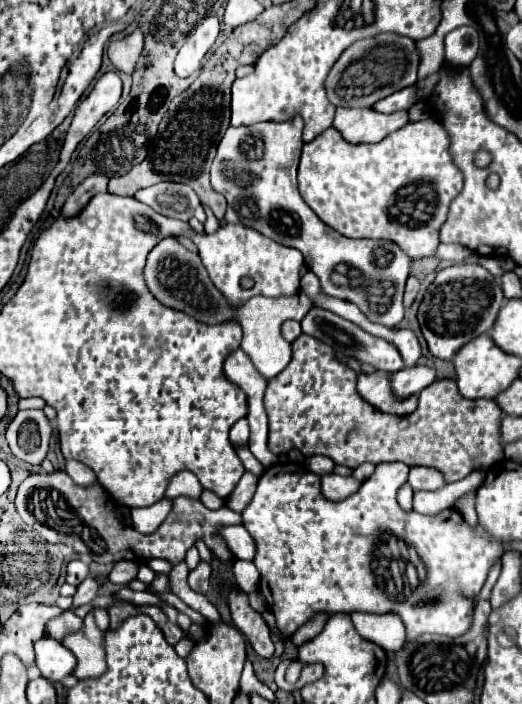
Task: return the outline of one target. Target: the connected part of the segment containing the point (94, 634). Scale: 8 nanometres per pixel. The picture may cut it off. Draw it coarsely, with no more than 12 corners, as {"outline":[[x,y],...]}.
{"outline":[[87,614],[61,644],[77,658],[75,678],[105,672],[103,632]]}

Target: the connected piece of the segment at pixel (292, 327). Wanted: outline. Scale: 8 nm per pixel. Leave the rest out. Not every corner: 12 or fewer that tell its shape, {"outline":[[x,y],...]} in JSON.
{"outline":[[285,322],[283,338],[287,342],[301,336],[299,322]]}

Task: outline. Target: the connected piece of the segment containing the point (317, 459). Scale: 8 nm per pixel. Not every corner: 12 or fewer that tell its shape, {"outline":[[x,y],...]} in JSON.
{"outline":[[311,456],[309,470],[319,476],[333,472],[335,462],[325,456]]}

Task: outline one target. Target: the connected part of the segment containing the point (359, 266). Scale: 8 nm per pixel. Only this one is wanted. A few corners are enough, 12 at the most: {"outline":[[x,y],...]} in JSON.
{"outline":[[301,116],[227,128],[225,220],[297,248],[325,296],[403,320],[411,260],[345,238],[297,190]]}

